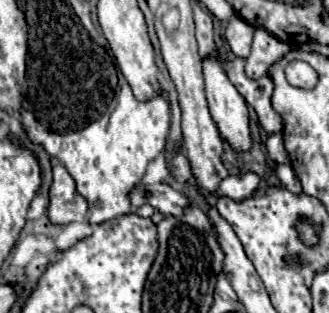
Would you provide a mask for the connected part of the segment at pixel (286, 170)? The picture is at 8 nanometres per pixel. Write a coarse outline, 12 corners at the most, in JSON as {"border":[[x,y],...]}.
{"border":[[276,166],[276,174],[288,190],[300,194],[300,180],[290,166]]}

